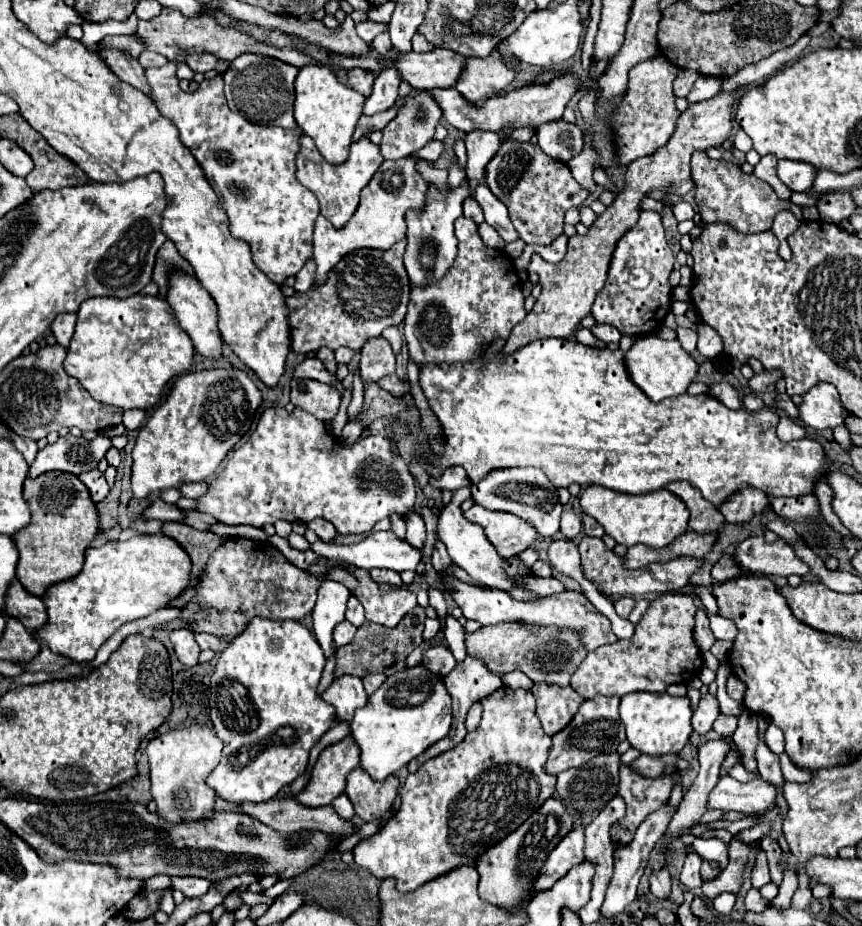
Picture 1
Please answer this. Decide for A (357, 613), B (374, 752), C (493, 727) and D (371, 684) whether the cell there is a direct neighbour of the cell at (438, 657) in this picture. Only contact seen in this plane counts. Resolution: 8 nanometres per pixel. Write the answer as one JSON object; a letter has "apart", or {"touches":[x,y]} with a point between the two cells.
{"A":"apart","B":{"touches":[431,671]},"C":"apart","D":"apart"}

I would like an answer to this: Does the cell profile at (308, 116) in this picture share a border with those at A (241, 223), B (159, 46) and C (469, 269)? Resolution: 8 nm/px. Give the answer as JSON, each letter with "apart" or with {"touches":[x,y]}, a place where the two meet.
{"A":{"touches":[301,129]},"B":{"touches":[309,64]},"C":"apart"}

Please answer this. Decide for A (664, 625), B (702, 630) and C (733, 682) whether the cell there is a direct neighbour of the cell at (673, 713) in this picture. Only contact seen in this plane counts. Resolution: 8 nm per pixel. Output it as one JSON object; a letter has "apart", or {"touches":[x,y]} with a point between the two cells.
{"A":{"touches":[643,690]},"B":"apart","C":"apart"}

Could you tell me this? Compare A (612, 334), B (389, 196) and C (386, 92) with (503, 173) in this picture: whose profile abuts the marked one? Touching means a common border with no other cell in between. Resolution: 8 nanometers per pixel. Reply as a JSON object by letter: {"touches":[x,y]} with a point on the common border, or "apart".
{"A":"apart","B":"apart","C":"apart"}

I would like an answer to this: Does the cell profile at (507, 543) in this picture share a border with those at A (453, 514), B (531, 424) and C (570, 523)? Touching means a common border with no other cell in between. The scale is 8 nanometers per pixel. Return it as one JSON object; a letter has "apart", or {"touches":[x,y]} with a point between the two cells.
{"A":{"touches":[483,534]},"B":"apart","C":"apart"}

